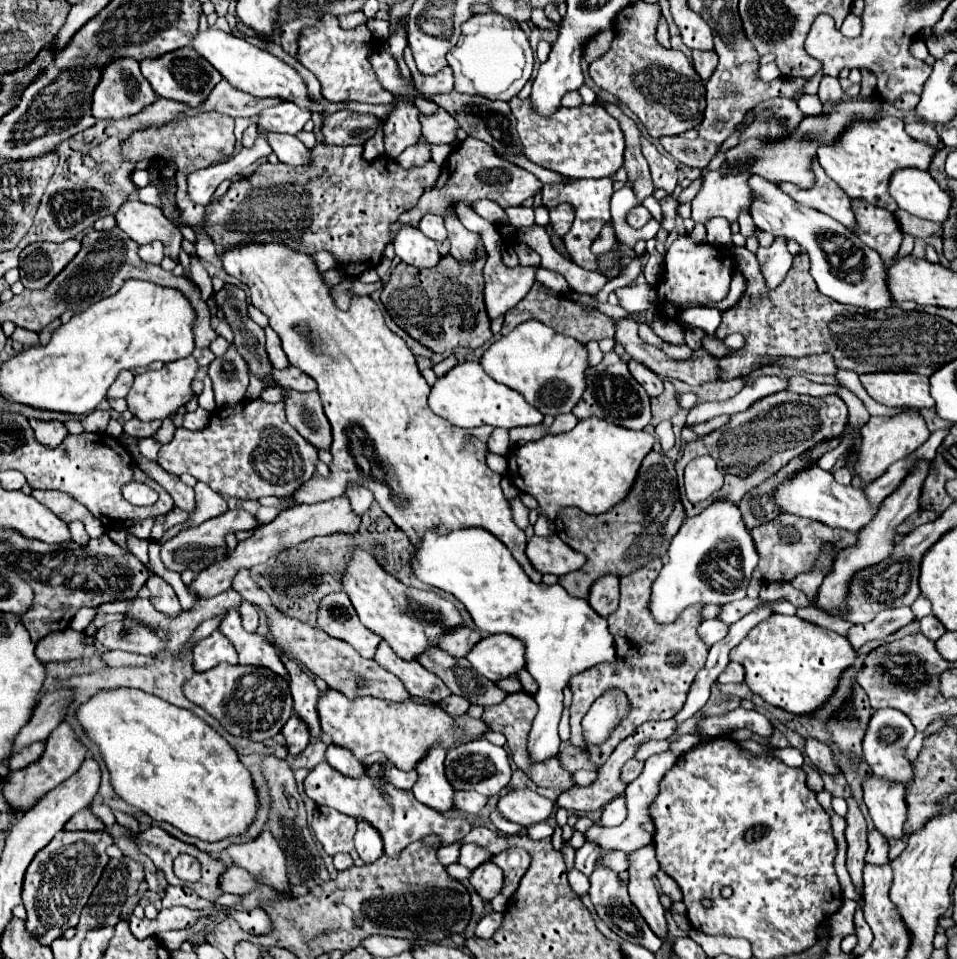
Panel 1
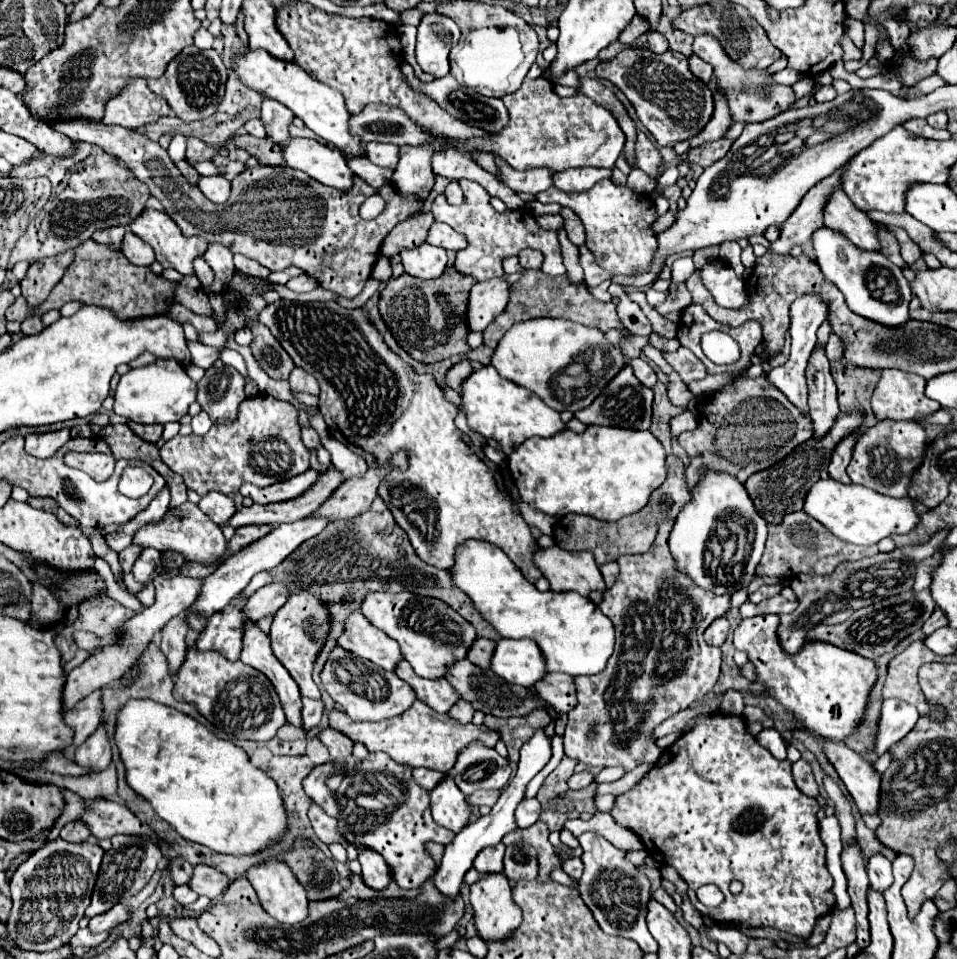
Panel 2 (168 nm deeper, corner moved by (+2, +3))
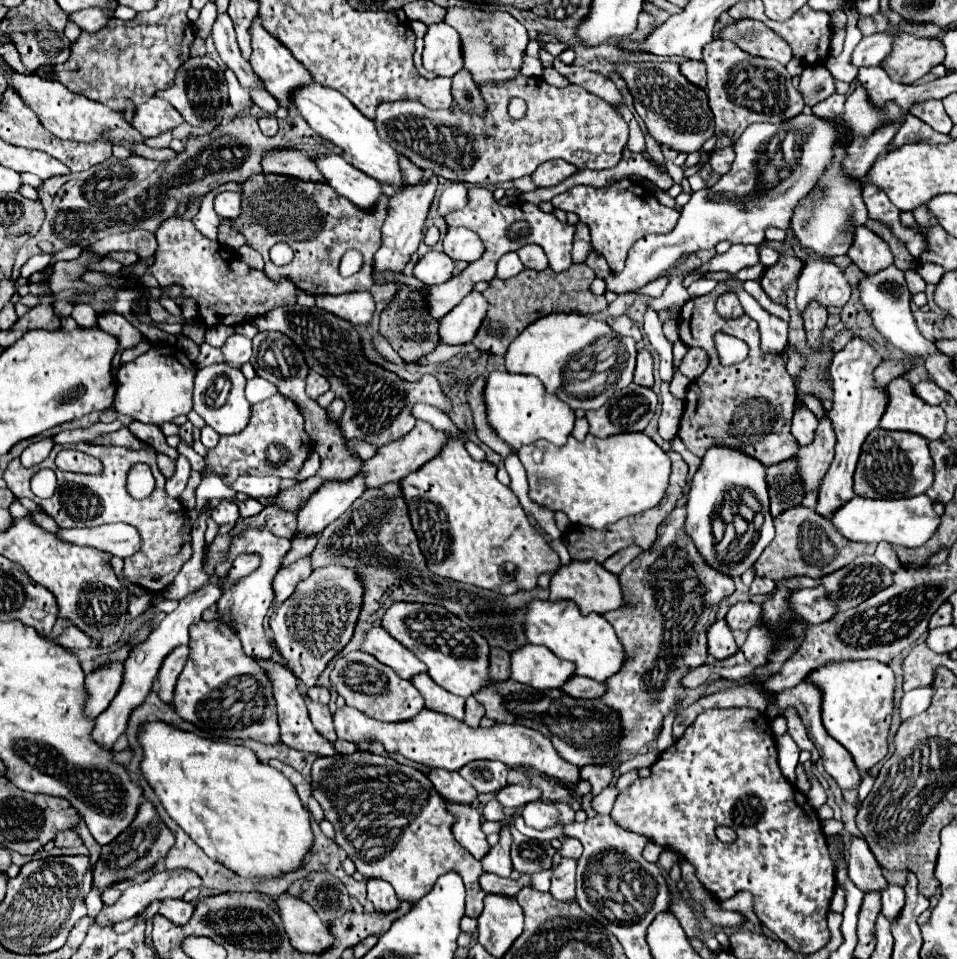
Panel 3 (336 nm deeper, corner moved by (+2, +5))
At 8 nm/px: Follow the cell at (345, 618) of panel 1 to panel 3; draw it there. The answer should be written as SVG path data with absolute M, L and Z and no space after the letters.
M372 626L362 640L362 650L390 666L400 678L410 680L418 672L426 672L426 666L400 642L396 642L382 626Z

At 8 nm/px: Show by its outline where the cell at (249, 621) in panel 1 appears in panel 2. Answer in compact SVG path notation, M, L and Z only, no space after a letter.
M284 582L268 584L248 598L248 604L244 610L254 622L258 622L264 616L276 614L276 610L280 610L288 600L288 594L290 594L290 588L286 588Z

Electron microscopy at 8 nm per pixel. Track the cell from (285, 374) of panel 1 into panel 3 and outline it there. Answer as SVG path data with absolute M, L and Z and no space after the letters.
M316 372L308 374L308 378L306 378L306 394L310 394L310 398L316 400L320 394L328 392L328 388L330 388L330 384L326 382L326 378L322 378Z

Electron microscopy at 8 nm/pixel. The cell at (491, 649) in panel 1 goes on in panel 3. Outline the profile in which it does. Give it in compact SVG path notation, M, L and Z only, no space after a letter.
M524 644L510 654L510 678L532 688L560 688L574 674L574 664L558 658L546 646Z

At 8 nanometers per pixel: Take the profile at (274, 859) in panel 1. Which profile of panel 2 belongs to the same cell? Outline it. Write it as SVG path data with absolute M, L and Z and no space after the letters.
M268 860L248 870L248 880L258 892L262 908L282 924L298 924L308 914L308 894L280 860Z

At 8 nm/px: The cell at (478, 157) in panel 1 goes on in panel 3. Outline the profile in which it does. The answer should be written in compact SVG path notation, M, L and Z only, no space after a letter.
M550 160L536 168L536 172L532 174L532 182L540 188L550 188L572 176L576 170L578 168L574 168L574 164L566 164L564 160Z

